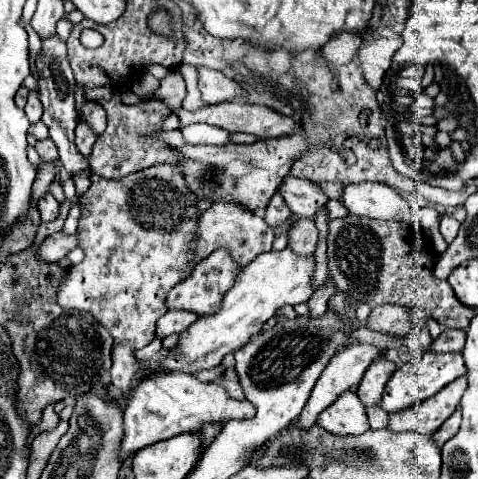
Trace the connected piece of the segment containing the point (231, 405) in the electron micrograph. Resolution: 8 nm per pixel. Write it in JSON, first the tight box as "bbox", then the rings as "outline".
{"bbox":[112,345,256,463],"outline":[[[118,345],[112,353],[112,385],[124,395],[124,437],[118,447],[118,461],[124,463],[138,449],[154,445],[158,441],[176,437],[180,433],[196,433],[202,431],[204,425],[224,425],[230,419],[252,419],[256,415],[256,407],[248,399],[234,399],[226,393],[224,387],[216,383],[202,383],[194,375],[186,373],[156,373],[152,377],[142,379],[134,389],[130,389],[136,371],[156,365],[154,361],[140,363],[132,355],[130,345]]]}

